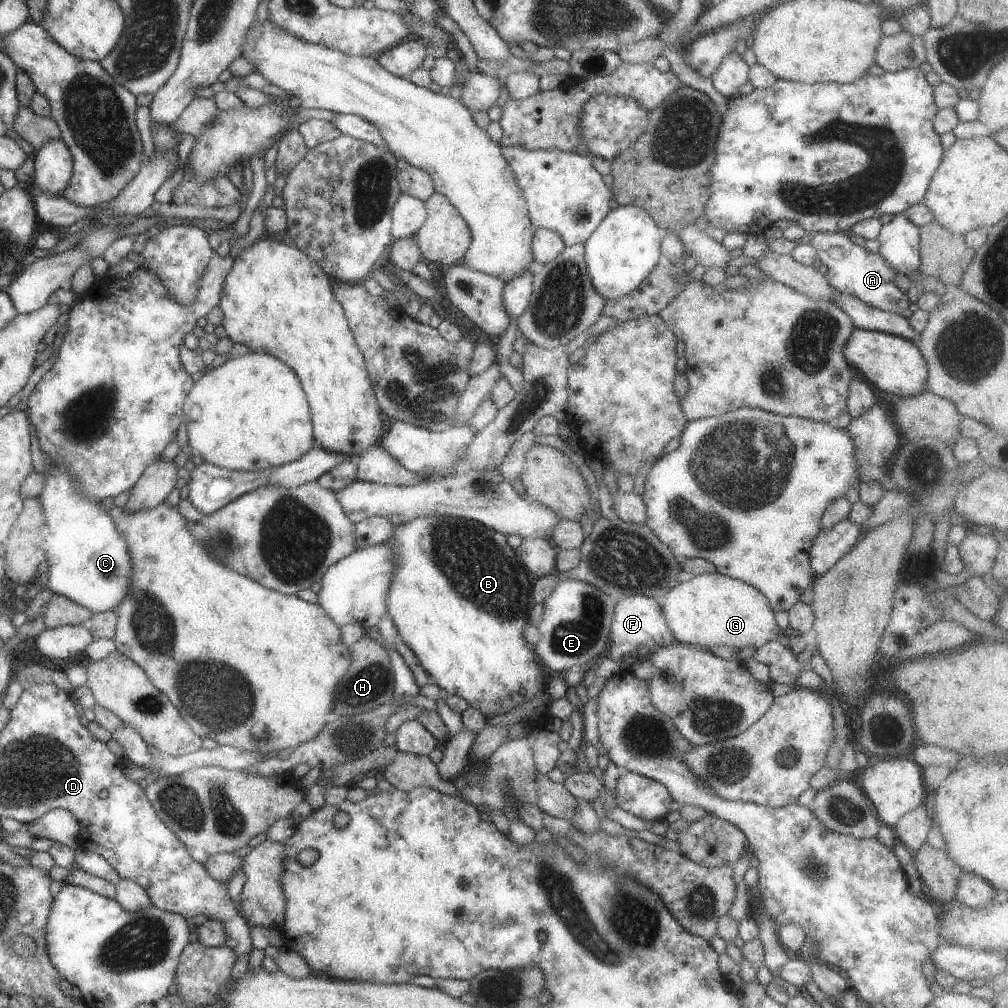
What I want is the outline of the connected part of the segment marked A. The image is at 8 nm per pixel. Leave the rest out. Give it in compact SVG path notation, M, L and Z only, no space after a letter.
M813 232L809 233L808 243L815 249L817 262L827 263L825 275L829 286L840 293L858 298L861 302L876 309L901 314L905 308L913 307L905 294L893 283L895 271L879 256L879 253L867 252L863 247L855 245L845 233Z

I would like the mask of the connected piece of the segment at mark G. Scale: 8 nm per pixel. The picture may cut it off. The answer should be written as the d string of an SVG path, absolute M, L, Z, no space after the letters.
M716 571L680 580L657 602L674 640L678 643L697 645L703 649L709 649L711 646L729 646L736 650L745 646L754 646L758 649L764 642L775 639L779 631L773 619L774 612L760 592L743 581L732 579Z

